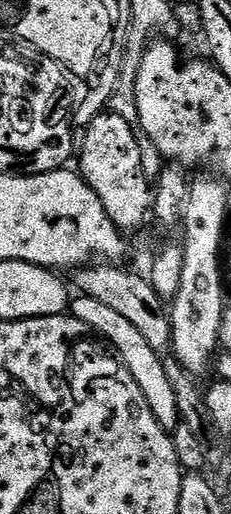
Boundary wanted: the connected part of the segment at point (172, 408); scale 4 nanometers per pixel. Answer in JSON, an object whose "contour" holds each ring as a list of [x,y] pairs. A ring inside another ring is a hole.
{"contour":[[[82,296],[76,299],[76,302],[74,299],[69,306],[71,317],[81,320],[81,324],[89,324],[89,328],[96,330],[104,340],[111,344],[119,353],[119,359],[123,361],[125,368],[129,368],[133,380],[137,380],[137,388],[141,388],[141,393],[145,396],[145,404],[149,404],[149,412],[157,416],[157,424],[161,424],[161,428],[165,431],[175,431],[181,424],[179,394],[175,391],[170,376],[167,375],[167,366],[163,363],[164,355],[153,352],[149,340],[145,340],[145,336],[141,336],[139,329],[134,324],[129,324],[129,320],[125,320],[125,316],[120,316],[114,308],[101,304],[101,300]]]}

